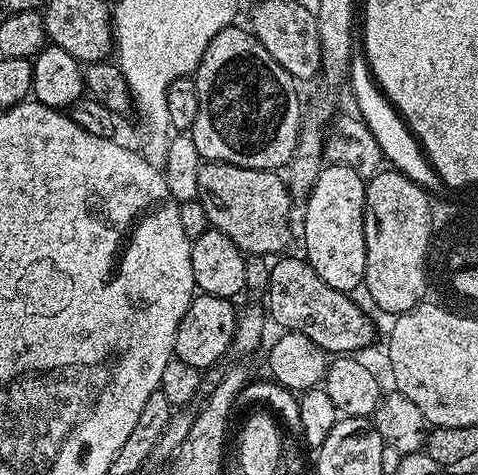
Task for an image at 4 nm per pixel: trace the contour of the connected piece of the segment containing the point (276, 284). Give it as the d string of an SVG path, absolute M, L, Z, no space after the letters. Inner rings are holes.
M281 255L268 272L266 312L271 323L273 320L280 330L306 334L310 342L329 354L356 354L359 348L370 347L376 336L371 318L352 301L351 295L326 286L307 260L292 255Z

